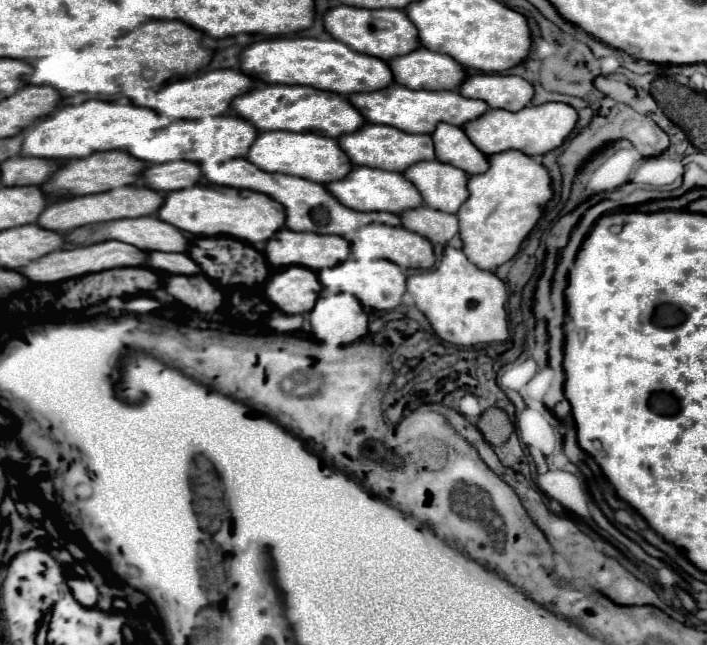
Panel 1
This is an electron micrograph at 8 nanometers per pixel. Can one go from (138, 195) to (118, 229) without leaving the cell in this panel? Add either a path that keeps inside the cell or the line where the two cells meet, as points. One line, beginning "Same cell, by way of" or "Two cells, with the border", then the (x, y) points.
Two cells, with the border (63, 236), (67, 232), (77, 229), (78, 227), (97, 225), (123, 218), (140, 218), (143, 216), (157, 215)

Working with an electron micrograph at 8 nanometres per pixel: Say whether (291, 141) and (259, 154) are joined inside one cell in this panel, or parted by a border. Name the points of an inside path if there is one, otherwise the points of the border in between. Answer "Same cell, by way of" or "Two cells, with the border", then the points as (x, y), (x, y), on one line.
Same cell, by way of (275, 149)

